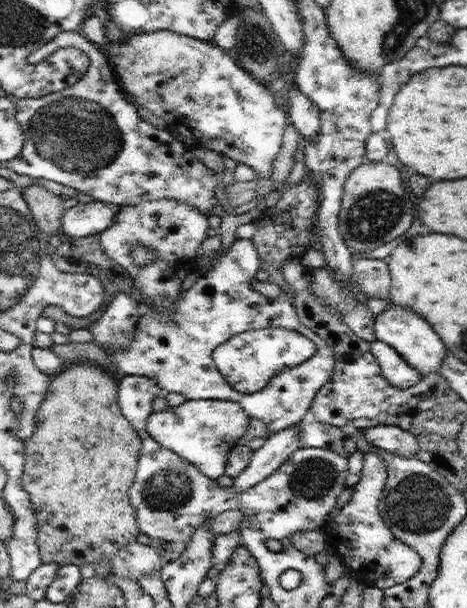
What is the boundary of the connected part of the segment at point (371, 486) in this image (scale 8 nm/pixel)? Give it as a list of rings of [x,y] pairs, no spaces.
[[[374,452],[364,453],[364,467],[360,476],[358,483],[353,486],[350,501],[334,518],[326,520],[320,529],[326,534],[327,544],[332,546],[332,555],[337,556],[348,568],[351,579],[358,580],[365,587],[384,590],[412,578],[422,566],[421,556],[414,548],[398,540],[378,514],[380,495],[388,478],[386,460]]]

